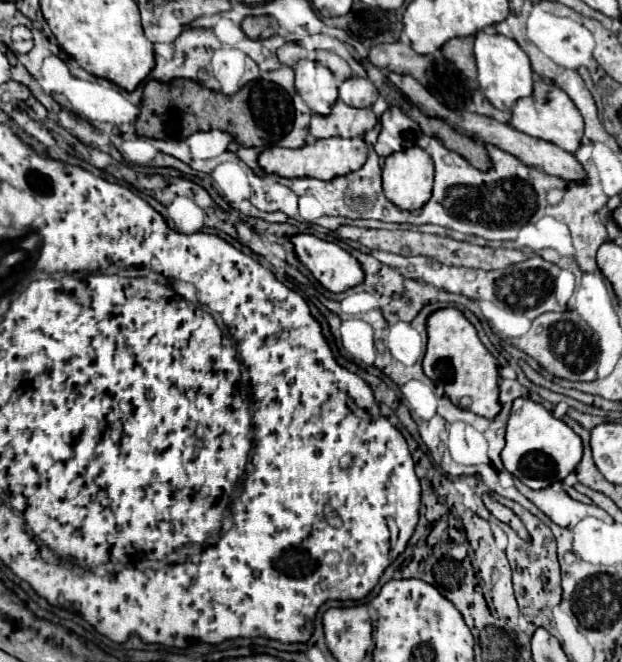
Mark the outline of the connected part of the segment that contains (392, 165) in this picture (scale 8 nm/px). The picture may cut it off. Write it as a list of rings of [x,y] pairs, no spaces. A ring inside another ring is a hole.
[[[413,146],[413,148],[395,152],[385,158],[383,192],[397,208],[401,208],[401,210],[423,208],[427,204],[427,200],[431,198],[431,188],[433,188],[433,160],[423,148]]]

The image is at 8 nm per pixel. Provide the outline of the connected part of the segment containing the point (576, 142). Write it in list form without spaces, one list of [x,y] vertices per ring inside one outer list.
[[[535,80],[533,94],[529,98],[517,100],[517,104],[513,106],[511,126],[529,136],[553,142],[571,154],[577,152],[584,135],[584,121],[577,106],[573,104],[573,100],[561,88],[557,88],[553,82],[545,82],[545,80]]]

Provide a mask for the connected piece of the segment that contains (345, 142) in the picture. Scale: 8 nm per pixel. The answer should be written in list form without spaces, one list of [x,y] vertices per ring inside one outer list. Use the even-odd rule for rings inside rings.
[[[325,138],[315,140],[313,144],[305,144],[303,148],[267,148],[259,156],[259,164],[267,174],[277,174],[283,178],[317,178],[317,180],[333,180],[337,176],[359,170],[367,160],[367,144],[363,138]]]

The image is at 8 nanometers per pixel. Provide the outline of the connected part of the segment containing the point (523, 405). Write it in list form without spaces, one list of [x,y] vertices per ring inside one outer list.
[[[517,398],[513,402],[505,440],[507,442],[501,452],[505,468],[533,490],[545,488],[553,482],[561,482],[567,474],[575,470],[583,454],[581,438],[563,420],[557,420],[541,404],[529,398]]]

